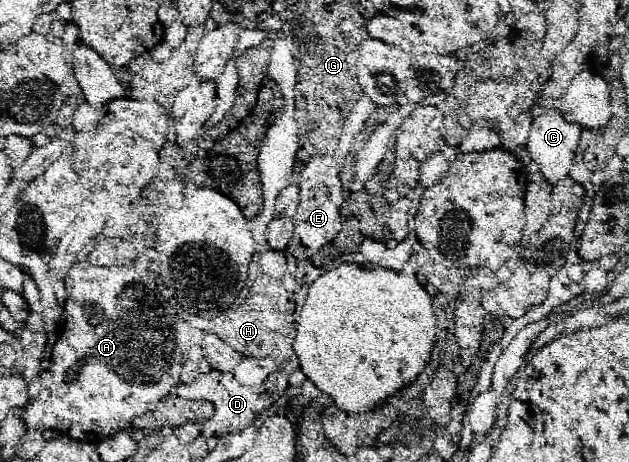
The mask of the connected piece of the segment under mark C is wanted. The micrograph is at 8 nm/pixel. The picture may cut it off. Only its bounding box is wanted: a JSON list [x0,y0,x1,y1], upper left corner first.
[526,110,582,184]

